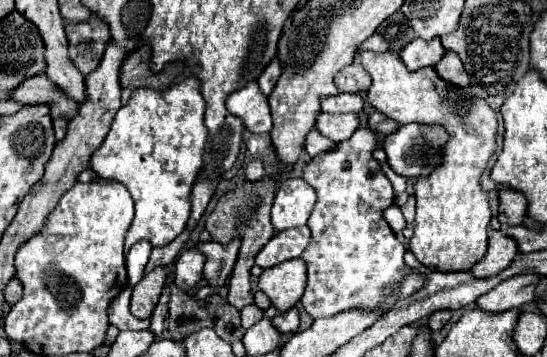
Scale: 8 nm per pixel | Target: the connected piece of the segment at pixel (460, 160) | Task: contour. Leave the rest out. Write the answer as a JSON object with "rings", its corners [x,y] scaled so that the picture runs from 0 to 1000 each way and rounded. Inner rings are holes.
{"rings":[[[662,143],[654,148],[658,182],[676,204],[680,238],[669,261],[669,277],[676,294],[728,339],[731,350],[742,345],[779,345],[793,350],[804,345],[819,373],[823,389],[808,412],[808,457],[793,468],[793,479],[782,496],[768,496],[757,518],[761,541],[761,613],[757,613],[757,658],[750,669],[750,703],[761,714],[761,725],[786,754],[801,754],[812,765],[834,765],[834,759],[859,759],[863,742],[870,742],[885,714],[892,692],[892,630],[896,630],[896,574],[892,574],[892,541],[881,535],[878,524],[878,496],[888,473],[892,445],[907,423],[907,367],[910,367],[910,339],[907,317],[892,300],[888,283],[881,277],[852,277],[848,255],[815,238],[812,221],[797,210],[790,188],[771,188],[764,199],[746,199],[742,182],[728,154],[717,148],[680,148],[680,143]]]}

